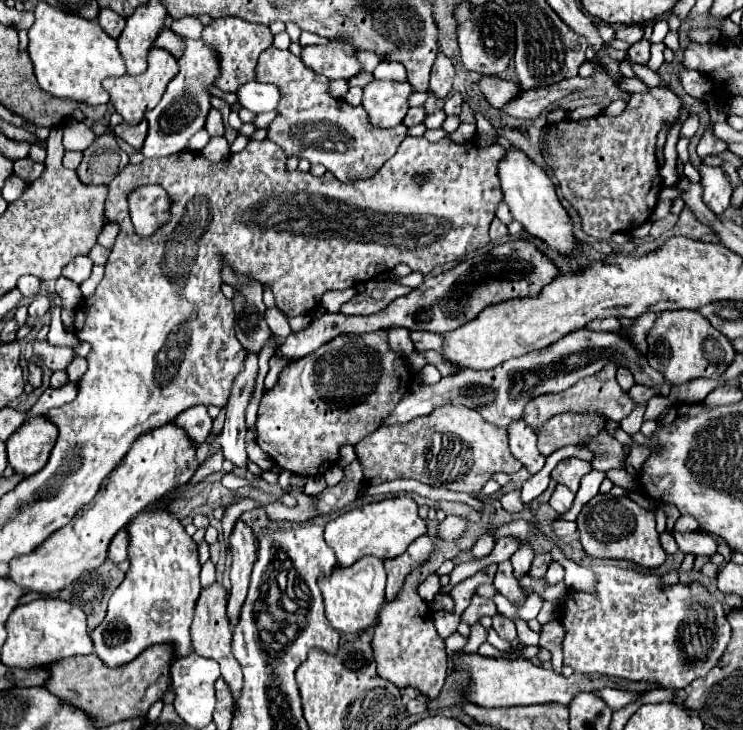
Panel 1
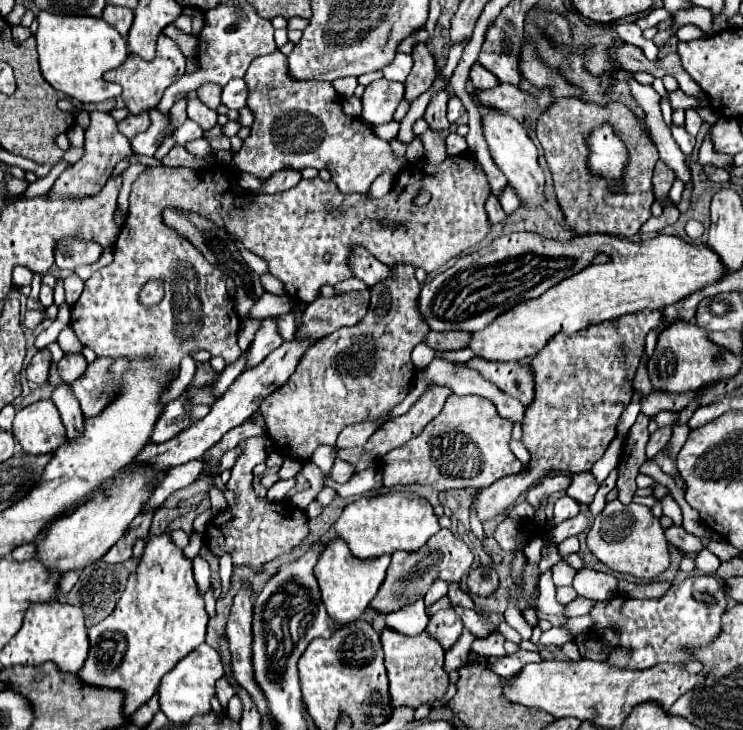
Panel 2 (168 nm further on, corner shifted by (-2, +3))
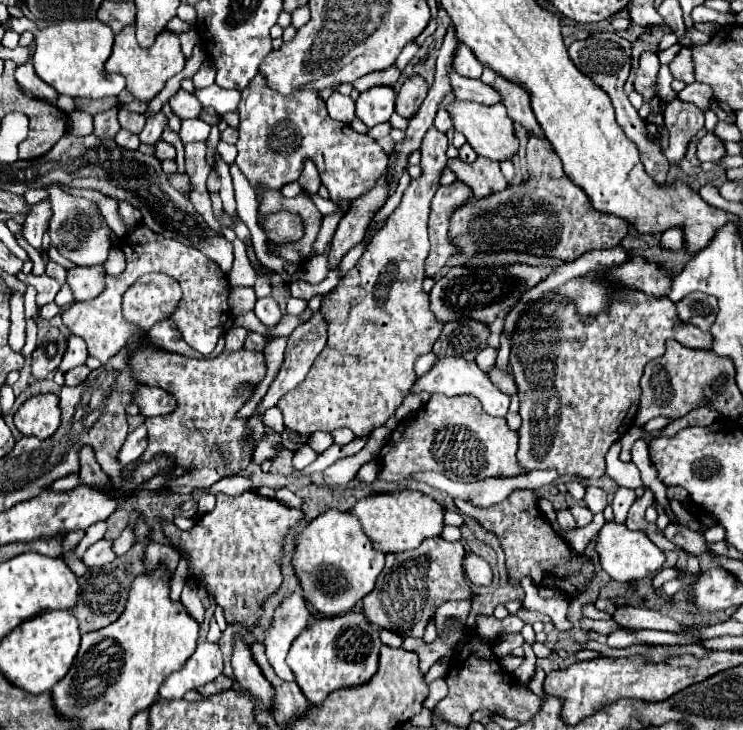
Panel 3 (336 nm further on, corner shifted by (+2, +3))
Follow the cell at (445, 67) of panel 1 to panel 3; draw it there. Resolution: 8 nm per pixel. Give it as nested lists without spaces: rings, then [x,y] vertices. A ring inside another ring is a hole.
[[[435,126],[429,128],[421,142],[421,168],[423,176],[411,180],[409,188],[403,194],[401,204],[389,216],[385,226],[373,236],[365,254],[359,258],[355,268],[351,268],[345,278],[337,284],[335,290],[327,294],[321,304],[325,320],[329,320],[329,340],[323,352],[313,362],[307,378],[291,392],[287,392],[277,408],[283,412],[285,426],[299,436],[309,438],[313,432],[333,432],[335,428],[349,428],[355,436],[367,436],[375,428],[383,426],[385,420],[395,414],[401,406],[405,394],[413,386],[415,370],[413,362],[419,354],[431,352],[433,342],[441,334],[443,324],[437,324],[437,318],[429,312],[429,296],[423,292],[421,284],[425,278],[425,258],[429,252],[427,240],[427,218],[429,206],[435,190],[439,188],[439,174],[447,164],[447,136]]]

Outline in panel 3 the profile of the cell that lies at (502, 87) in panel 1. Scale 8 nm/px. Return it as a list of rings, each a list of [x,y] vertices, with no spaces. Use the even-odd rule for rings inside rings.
[[[461,44],[461,48],[457,48],[455,72],[465,76],[465,78],[479,78],[481,72],[483,72],[481,62],[477,62],[473,52],[469,52],[469,48],[465,48],[465,44]]]

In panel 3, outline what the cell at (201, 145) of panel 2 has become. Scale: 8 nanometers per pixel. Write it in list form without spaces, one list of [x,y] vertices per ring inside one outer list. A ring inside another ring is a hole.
[[[159,140],[157,142],[157,152],[155,152],[155,156],[159,158],[159,160],[163,160],[163,158],[175,158],[177,156],[177,150],[175,150],[175,146],[173,144],[169,144],[169,142],[165,142],[165,140]]]

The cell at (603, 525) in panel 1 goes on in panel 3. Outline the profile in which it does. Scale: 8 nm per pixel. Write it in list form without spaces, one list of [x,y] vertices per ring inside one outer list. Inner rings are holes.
[[[613,520],[605,522],[595,540],[595,550],[599,554],[599,562],[603,570],[617,582],[629,582],[645,578],[657,570],[661,570],[665,562],[665,554],[647,538],[643,530],[629,530],[625,524],[617,524]]]

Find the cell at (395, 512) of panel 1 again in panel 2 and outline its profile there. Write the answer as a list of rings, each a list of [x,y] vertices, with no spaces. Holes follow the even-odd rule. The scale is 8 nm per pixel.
[[[391,492],[361,498],[343,510],[341,518],[335,522],[333,528],[335,534],[339,534],[349,544],[349,550],[359,560],[393,554],[397,550],[419,550],[435,532],[441,530],[433,506],[413,492]]]

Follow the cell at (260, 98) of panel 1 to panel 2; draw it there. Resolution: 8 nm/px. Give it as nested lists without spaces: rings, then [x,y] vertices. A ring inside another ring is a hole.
[[[235,78],[227,86],[223,86],[223,90],[221,90],[223,106],[227,106],[231,110],[241,110],[241,108],[245,108],[245,100],[247,100],[247,86],[245,86],[243,78]]]

